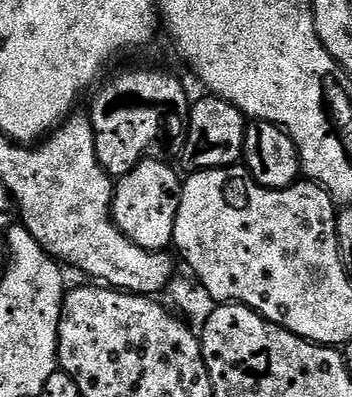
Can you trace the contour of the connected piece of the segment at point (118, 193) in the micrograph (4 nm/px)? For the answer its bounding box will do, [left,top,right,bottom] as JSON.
[111,156,174,252]

